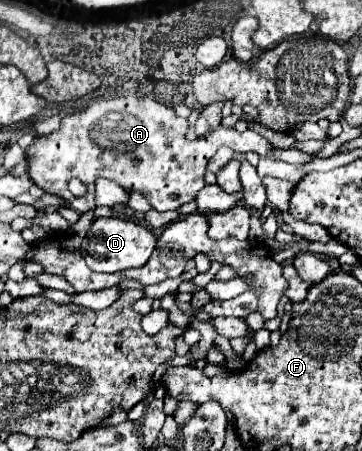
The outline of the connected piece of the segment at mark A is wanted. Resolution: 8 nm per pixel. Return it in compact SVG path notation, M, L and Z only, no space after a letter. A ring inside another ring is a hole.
M116 97L94 101L86 111L66 115L62 127L46 137L38 137L26 151L30 179L46 193L58 195L70 203L70 209L84 213L94 209L94 181L98 177L116 181L126 191L142 193L156 211L178 209L192 201L204 187L206 163L214 157L216 149L230 145L238 153L254 151L262 159L274 161L274 151L264 137L252 129L238 133L236 129L212 129L208 137L196 141L174 141L170 145L170 115L176 115L168 105L156 105L150 97ZM78 177L86 185L86 195L74 197L68 191L68 181Z

